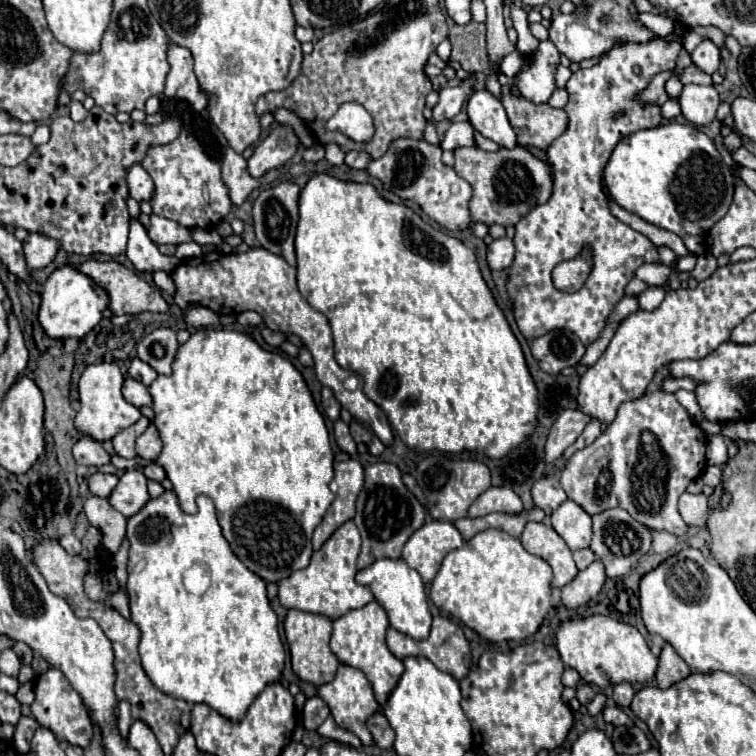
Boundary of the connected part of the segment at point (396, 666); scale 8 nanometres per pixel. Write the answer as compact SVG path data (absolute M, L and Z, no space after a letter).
M370 602L364 608L350 610L348 614L334 620L334 632L330 640L330 648L340 664L358 668L360 672L366 674L380 708L386 704L386 696L390 696L390 692L396 688L404 672L402 660L398 660L386 646L386 630L388 630L388 616L384 608L378 602Z

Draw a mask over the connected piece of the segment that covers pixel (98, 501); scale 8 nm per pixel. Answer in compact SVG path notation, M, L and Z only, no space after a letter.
M88 496L84 500L84 514L90 526L96 526L102 532L102 546L106 552L116 552L126 534L126 518L116 512L106 498Z

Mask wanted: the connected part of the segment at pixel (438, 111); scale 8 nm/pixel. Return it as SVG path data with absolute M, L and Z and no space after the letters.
M474 76L472 78L466 78L456 88L444 88L444 90L440 90L440 100L432 108L432 122L454 118L462 110L466 98L472 94L472 88L470 88L472 82L474 82Z

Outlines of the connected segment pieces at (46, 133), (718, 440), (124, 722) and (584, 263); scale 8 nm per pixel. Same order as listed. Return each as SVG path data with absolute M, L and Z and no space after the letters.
M38 124L36 132L30 136L30 140L32 140L32 144L34 144L34 146L46 144L46 142L48 142L48 138L50 138L50 128L48 128L48 124Z
M710 436L706 444L707 465L722 466L728 460L726 452L726 438L724 436Z
M120 702L120 704L118 704L118 732L120 732L120 736L122 736L124 740L128 738L130 724L132 724L130 704L128 704L128 702Z
M584 248L576 258L566 260L552 270L554 286L560 292L576 292L586 282L590 270L592 270L592 252Z

